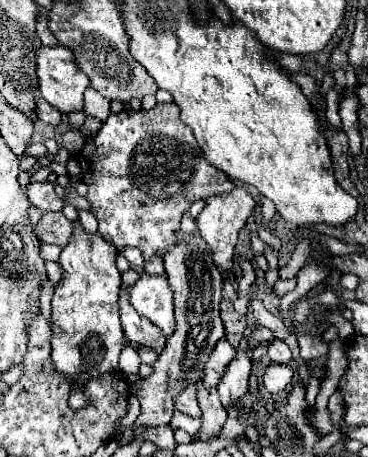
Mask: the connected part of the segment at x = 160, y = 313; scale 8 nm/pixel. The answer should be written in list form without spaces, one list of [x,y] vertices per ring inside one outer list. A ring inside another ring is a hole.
[[[141,273],[141,279],[131,289],[131,305],[141,317],[147,317],[153,325],[157,325],[165,337],[173,335],[173,291],[167,285],[167,275],[153,277]]]

